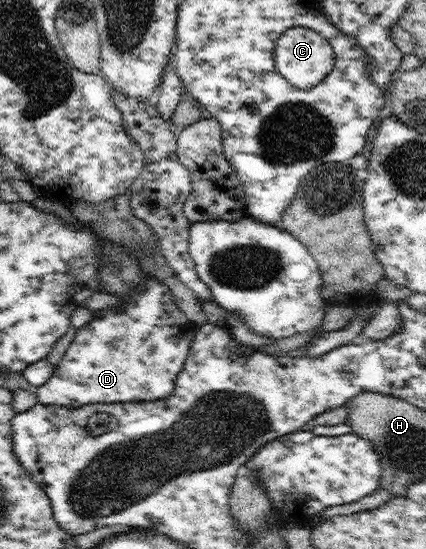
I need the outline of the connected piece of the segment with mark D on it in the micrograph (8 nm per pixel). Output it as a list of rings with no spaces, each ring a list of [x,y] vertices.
[[[145,274],[143,282],[139,284],[139,288],[130,295],[122,297],[121,306],[117,308],[111,307],[100,311],[94,311],[91,322],[88,322],[82,329],[76,331],[75,338],[69,348],[66,350],[65,356],[62,356],[62,361],[54,367],[51,378],[41,386],[35,388],[36,397],[41,404],[54,404],[59,406],[66,406],[67,408],[79,408],[86,404],[95,403],[116,403],[116,402],[135,402],[135,401],[154,401],[157,399],[167,398],[173,391],[175,386],[175,379],[177,375],[184,369],[185,361],[187,360],[191,345],[195,336],[195,331],[198,325],[191,322],[187,315],[179,308],[175,302],[173,295],[169,292],[165,282],[157,280],[151,275]]]

